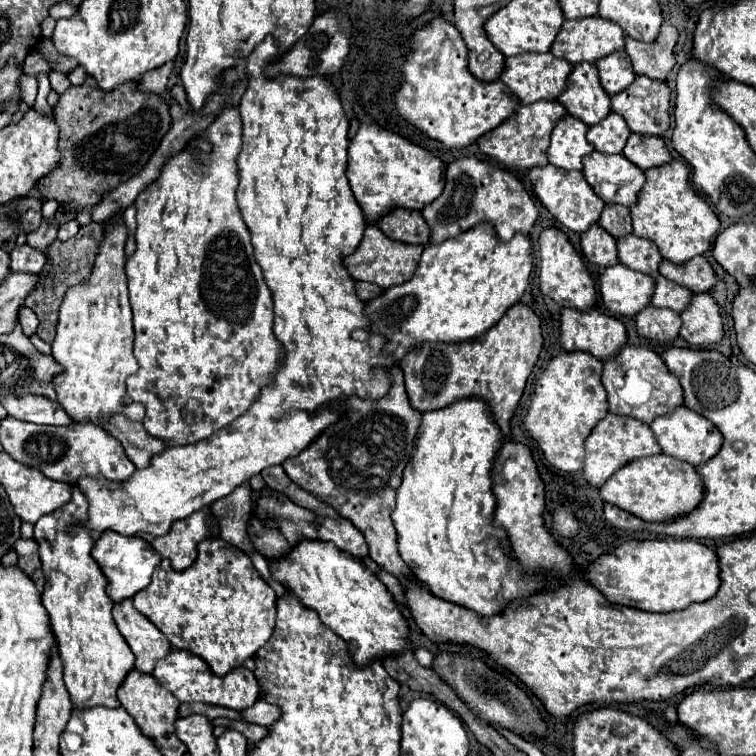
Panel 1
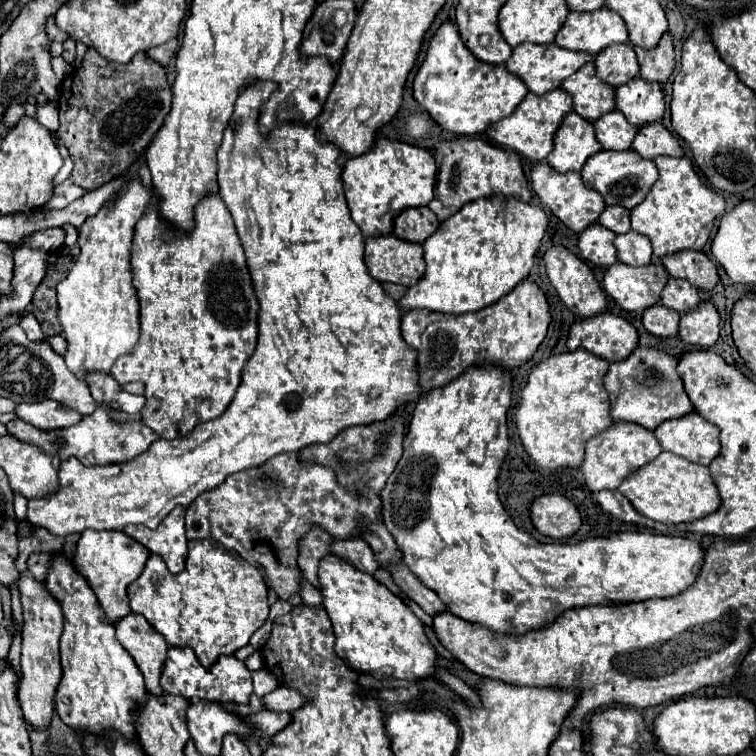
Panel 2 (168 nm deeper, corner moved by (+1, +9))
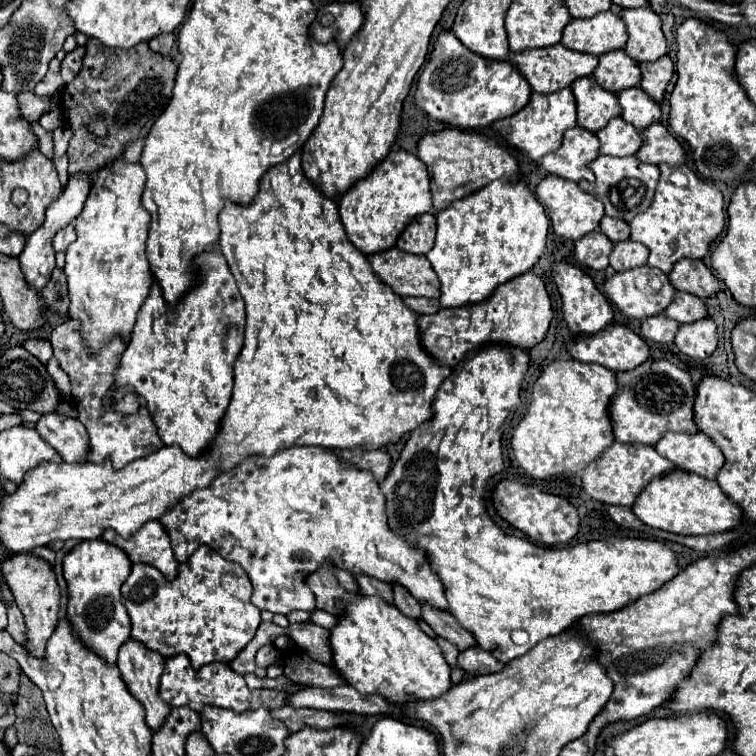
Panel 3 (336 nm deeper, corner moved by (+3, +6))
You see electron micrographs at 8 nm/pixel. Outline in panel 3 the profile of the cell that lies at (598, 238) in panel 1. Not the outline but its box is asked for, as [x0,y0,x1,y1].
[575,231,613,269]

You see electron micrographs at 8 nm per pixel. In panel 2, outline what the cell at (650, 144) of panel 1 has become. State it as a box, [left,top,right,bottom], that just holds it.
[631,122,683,160]

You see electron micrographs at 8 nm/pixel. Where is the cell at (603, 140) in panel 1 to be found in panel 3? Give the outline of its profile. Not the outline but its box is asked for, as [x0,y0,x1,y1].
[597,117,643,157]

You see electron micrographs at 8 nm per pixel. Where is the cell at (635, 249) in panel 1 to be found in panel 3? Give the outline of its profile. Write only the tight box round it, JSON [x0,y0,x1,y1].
[609,239,647,271]

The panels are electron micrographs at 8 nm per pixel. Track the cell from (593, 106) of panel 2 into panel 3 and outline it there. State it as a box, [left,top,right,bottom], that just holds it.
[571,77,621,133]

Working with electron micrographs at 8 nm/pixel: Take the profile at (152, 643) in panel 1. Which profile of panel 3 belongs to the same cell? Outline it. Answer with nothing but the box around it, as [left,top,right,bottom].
[117,639,171,733]

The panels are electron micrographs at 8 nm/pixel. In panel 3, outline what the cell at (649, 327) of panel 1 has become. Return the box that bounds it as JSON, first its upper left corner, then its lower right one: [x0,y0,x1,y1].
[641,313,679,343]

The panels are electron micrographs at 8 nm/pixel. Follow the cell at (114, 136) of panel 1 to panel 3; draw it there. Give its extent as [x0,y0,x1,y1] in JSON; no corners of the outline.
[61,39,177,175]

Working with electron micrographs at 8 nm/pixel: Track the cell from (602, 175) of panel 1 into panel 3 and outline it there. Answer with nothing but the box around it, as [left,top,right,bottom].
[579,155,659,223]

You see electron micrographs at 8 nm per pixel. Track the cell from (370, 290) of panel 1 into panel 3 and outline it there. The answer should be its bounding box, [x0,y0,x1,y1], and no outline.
[403,297,439,315]

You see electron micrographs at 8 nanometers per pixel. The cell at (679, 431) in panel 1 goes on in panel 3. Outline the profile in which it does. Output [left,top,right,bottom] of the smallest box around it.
[655,431,723,479]

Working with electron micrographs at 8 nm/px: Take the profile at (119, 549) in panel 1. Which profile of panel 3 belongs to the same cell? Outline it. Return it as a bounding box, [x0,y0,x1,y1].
[63,539,131,665]

